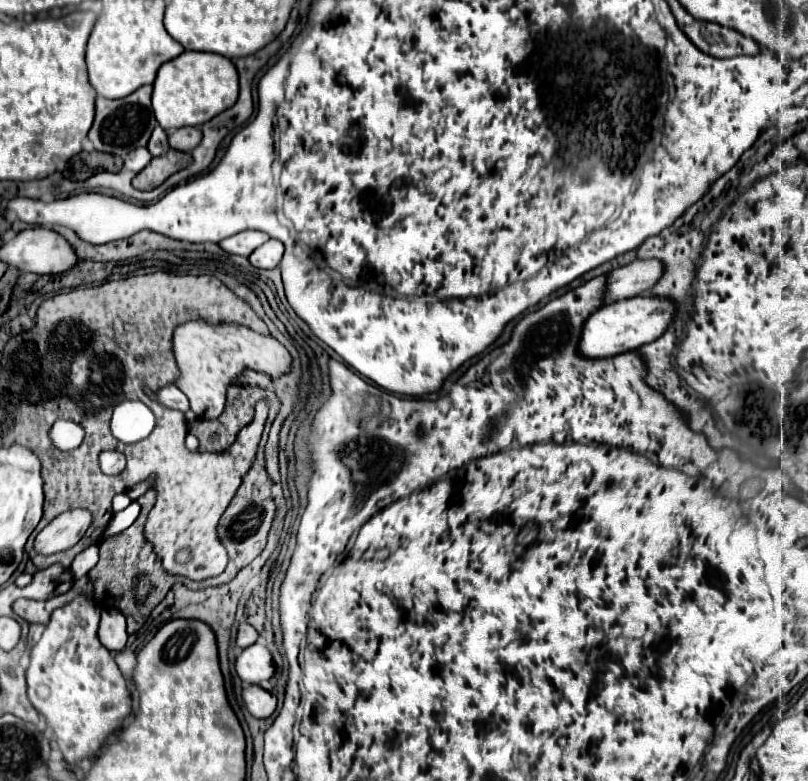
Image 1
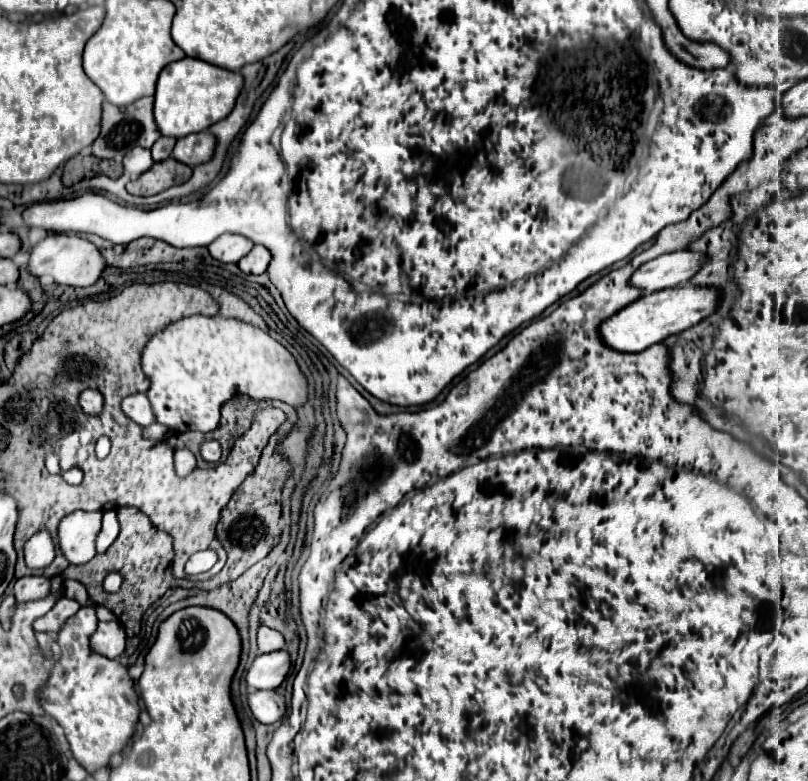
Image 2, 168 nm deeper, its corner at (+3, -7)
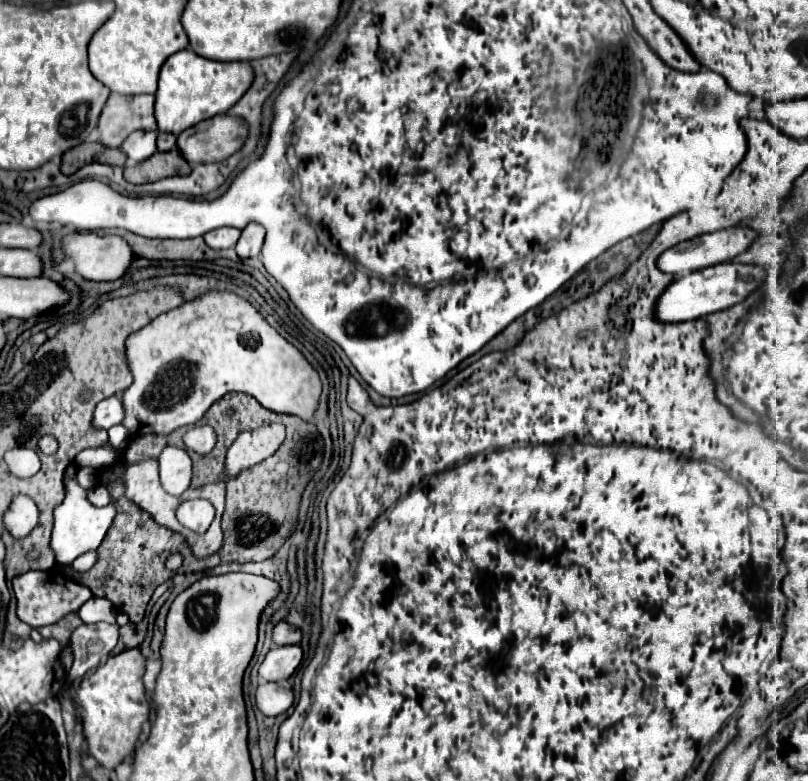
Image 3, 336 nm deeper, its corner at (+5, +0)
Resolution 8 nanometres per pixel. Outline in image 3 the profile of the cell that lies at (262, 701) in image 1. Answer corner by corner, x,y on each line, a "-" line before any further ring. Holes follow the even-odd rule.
264,682
256,690
256,706
266,716
278,716
286,712
294,702
294,694
290,688
284,688
274,682

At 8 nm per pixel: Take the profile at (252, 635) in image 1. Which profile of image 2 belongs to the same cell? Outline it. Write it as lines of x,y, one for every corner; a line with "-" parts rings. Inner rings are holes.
260,627
258,629
256,643
258,643
258,653
270,653
270,651
284,649
284,637
270,627

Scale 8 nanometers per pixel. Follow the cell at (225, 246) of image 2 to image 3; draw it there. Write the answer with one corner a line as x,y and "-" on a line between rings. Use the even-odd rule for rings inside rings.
218,228
212,232
204,234
204,242
214,248
214,250
224,250
224,248
234,248
240,238
238,228

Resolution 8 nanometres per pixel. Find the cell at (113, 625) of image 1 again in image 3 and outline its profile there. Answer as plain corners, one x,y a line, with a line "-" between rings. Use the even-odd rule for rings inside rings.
106,622
80,624
70,638
70,646
74,652
74,664
68,672
70,680
78,680
90,668
98,666
100,660
112,652
116,642
118,642
118,626

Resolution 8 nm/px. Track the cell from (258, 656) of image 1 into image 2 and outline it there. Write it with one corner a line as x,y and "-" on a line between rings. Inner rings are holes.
272,651
258,655
246,671
246,685
250,689
276,689
290,671
290,657
286,651

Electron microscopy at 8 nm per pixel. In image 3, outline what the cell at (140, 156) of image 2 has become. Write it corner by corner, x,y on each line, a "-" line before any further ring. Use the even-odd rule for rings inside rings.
158,130
132,132
122,144
122,150
128,156
126,166
134,166
134,164
150,158
156,152
156,136
158,136

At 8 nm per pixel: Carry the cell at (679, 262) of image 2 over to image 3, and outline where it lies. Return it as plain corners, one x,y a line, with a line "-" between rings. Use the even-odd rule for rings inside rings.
736,226
736,228
726,228
720,232
710,232
710,234
702,234
696,236
692,240
680,242
676,246
672,246
670,250
666,250
660,258
658,258
658,268
674,274
674,276
682,276
682,274
690,274
696,272
700,268
708,268
714,264
722,264
728,262
730,258
736,258
740,252
744,252
746,248
750,248
750,244
758,238
758,232
748,228
748,226

